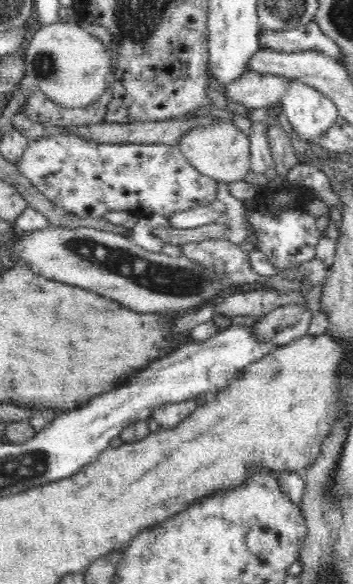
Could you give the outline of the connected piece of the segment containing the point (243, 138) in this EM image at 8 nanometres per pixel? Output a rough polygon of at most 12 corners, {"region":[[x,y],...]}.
{"region":[[231,121],[182,134],[177,146],[218,182],[251,171],[249,137]]}

